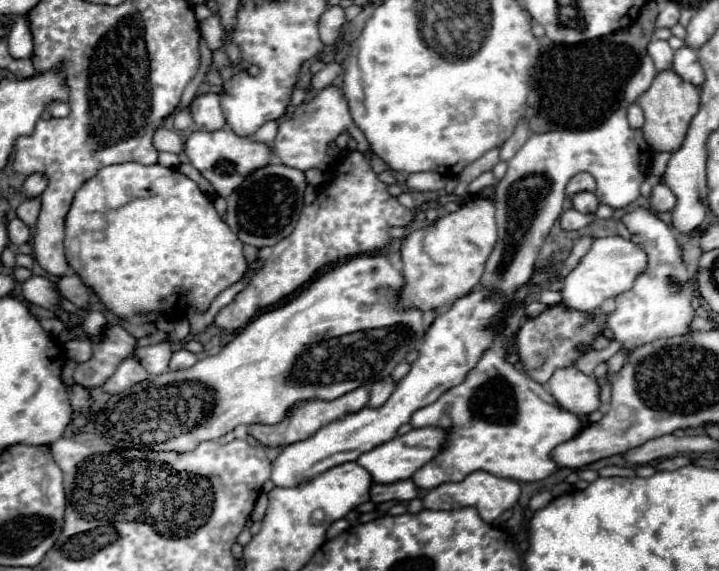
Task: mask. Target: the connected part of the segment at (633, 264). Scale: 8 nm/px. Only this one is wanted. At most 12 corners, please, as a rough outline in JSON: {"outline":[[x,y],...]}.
{"outline":[[624,237],[596,239],[566,275],[562,303],[596,311],[632,289],[648,255]]}

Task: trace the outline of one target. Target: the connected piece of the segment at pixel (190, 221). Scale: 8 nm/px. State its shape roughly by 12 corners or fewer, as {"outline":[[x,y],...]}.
{"outline":[[108,165],[64,249],[120,319],[204,313],[248,269],[192,179]]}

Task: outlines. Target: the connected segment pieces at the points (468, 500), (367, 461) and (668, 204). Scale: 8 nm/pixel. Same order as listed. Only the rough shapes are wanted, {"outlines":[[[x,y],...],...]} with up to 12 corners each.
{"outlines":[[[474,471],[424,495],[424,507],[474,507],[488,523],[520,499],[512,479]],[[420,427],[356,463],[374,483],[410,479],[442,453],[448,429]],[[666,183],[654,185],[648,197],[656,213],[672,211],[676,197]]]}

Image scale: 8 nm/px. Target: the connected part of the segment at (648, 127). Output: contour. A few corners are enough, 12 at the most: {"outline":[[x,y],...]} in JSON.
{"outline":[[674,71],[654,77],[638,105],[654,151],[682,147],[698,89]]}

